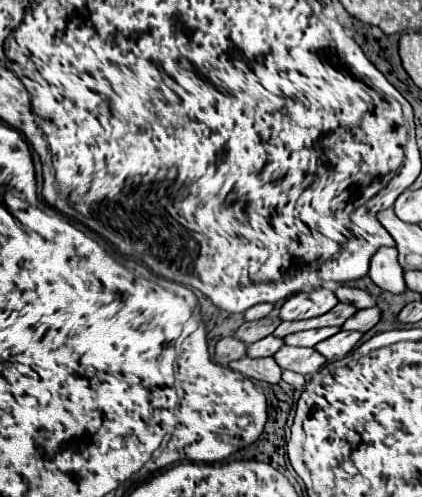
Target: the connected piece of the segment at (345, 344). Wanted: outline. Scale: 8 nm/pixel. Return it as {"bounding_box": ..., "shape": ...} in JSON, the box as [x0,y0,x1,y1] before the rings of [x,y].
{"bounding_box":[313,331,361,361],"shape":[[[339,331],[337,335],[325,341],[319,341],[313,349],[321,353],[327,361],[337,361],[337,359],[343,359],[357,345],[359,339],[361,339],[361,333],[357,331]]]}

